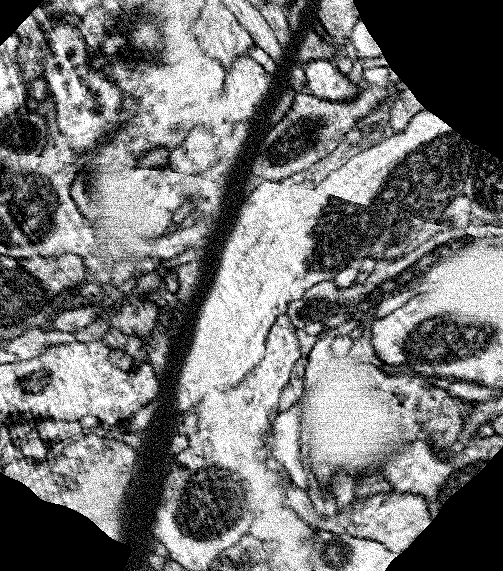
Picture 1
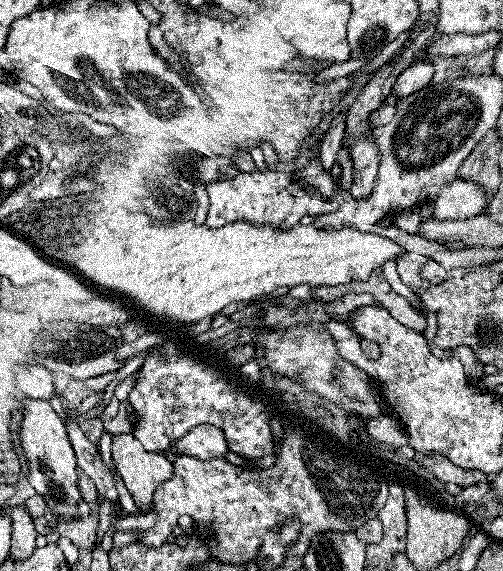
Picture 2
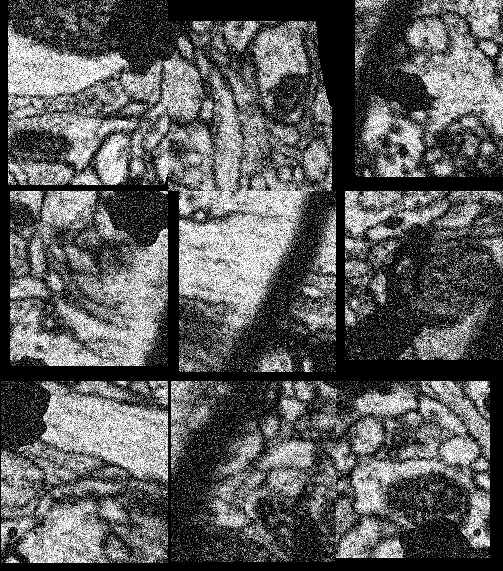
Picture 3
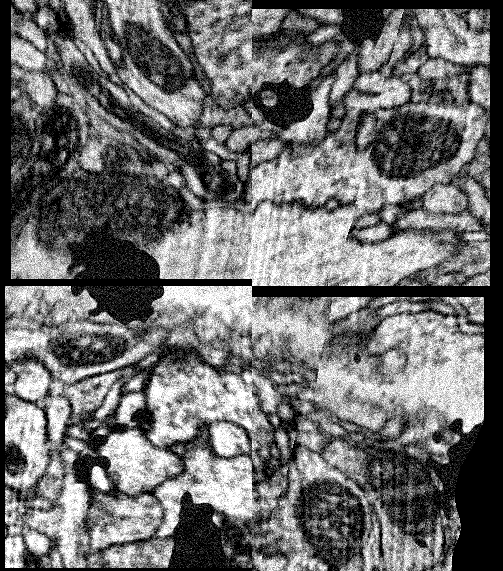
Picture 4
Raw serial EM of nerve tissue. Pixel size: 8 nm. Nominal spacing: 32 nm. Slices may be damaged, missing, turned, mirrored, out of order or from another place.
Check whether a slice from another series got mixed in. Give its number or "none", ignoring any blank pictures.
none

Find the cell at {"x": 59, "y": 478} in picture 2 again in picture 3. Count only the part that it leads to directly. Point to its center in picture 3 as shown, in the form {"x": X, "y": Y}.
{"x": 280, "y": 53}

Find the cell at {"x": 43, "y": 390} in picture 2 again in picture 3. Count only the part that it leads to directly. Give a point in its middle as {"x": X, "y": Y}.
{"x": 112, "y": 164}

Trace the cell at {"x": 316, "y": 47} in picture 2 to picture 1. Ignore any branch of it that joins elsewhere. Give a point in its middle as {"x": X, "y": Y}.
{"x": 398, "y": 518}

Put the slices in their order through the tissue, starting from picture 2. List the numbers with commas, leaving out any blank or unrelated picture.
2, 4, 1, 3

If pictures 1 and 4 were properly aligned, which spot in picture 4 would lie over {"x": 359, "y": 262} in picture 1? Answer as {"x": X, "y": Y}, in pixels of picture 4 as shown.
{"x": 162, "y": 178}

